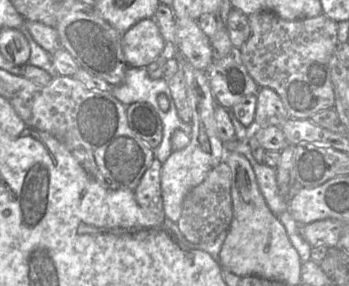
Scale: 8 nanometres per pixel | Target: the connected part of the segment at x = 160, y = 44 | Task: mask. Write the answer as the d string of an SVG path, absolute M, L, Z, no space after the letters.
M152 18L142 19L122 35L125 60L130 67L146 68L158 56L166 54L167 43L163 39L156 22Z

